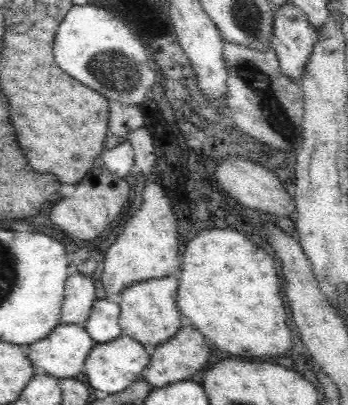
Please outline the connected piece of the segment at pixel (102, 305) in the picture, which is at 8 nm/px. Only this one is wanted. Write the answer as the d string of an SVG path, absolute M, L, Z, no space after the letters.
M114 298L95 300L84 328L91 339L98 344L113 341L121 336L118 324L119 304Z

